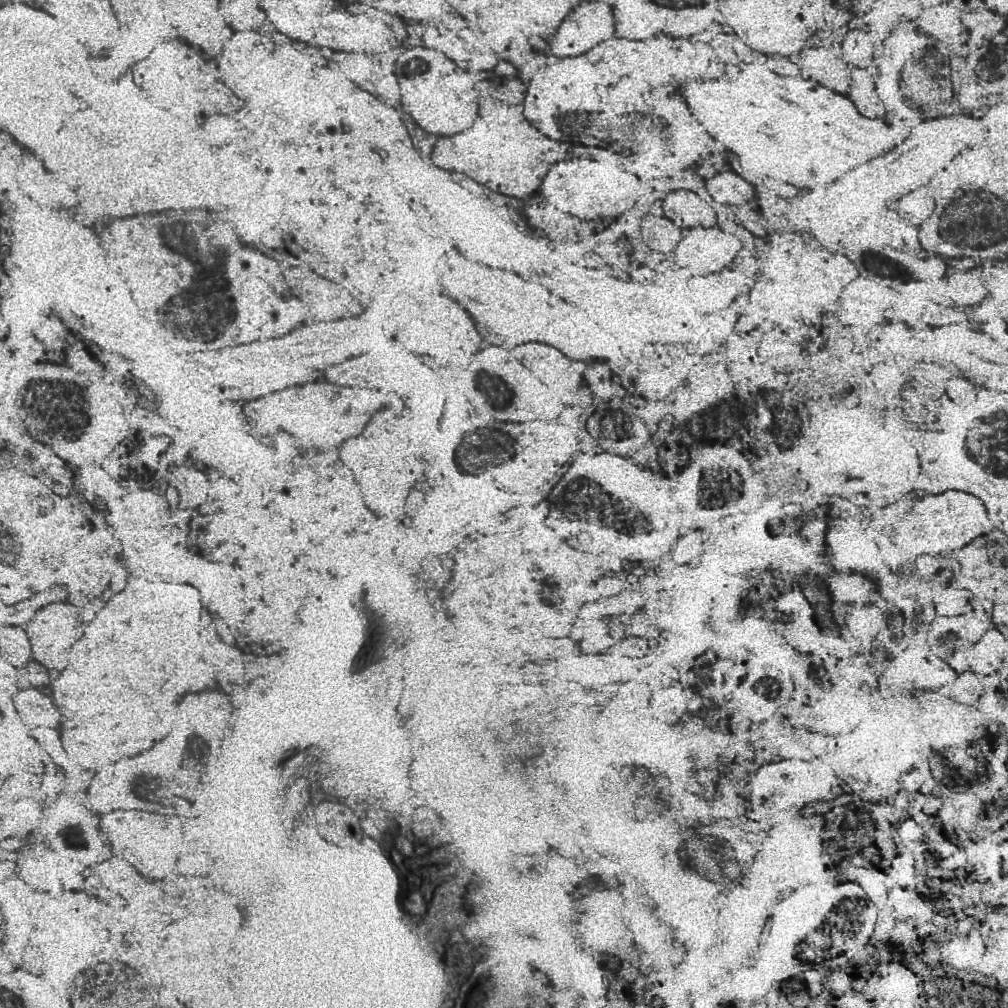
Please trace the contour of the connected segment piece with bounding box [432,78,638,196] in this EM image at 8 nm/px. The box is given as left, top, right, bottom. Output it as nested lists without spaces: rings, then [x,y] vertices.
[[[484,78],[476,82],[476,94],[480,98],[480,116],[478,120],[464,132],[454,136],[438,138],[438,146],[432,154],[434,166],[460,172],[468,178],[476,180],[490,190],[498,190],[502,194],[514,196],[528,196],[532,194],[546,170],[562,160],[572,156],[586,156],[604,164],[614,164],[622,168],[626,174],[636,174],[638,164],[630,158],[624,158],[608,148],[600,146],[584,146],[584,144],[570,144],[564,140],[552,140],[536,132],[522,116],[522,102],[526,94],[526,86],[520,78]]]

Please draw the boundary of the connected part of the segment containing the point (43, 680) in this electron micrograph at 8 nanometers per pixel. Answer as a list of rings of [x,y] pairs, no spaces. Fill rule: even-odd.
[[[30,662],[30,664],[24,668],[24,672],[26,672],[28,682],[30,682],[34,688],[40,688],[40,690],[50,688],[50,684],[52,684],[52,680],[50,680],[50,672],[48,672],[42,664],[38,664],[38,662]]]

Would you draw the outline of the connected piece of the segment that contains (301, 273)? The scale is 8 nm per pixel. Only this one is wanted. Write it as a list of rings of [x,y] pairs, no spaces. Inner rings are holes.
[[[294,268],[286,282],[298,298],[308,302],[320,320],[338,320],[362,312],[362,306],[340,284],[316,276],[312,268]]]

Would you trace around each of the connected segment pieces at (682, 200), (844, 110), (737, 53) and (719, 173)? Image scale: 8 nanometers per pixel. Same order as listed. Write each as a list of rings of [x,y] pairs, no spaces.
[[[670,190],[660,198],[662,212],[668,220],[678,224],[680,228],[686,226],[716,226],[716,212],[710,204],[706,204],[698,194],[690,190]]]
[[[746,66],[734,80],[684,84],[682,98],[698,124],[702,124],[704,132],[712,140],[720,142],[730,156],[736,156],[748,174],[758,178],[774,178],[792,184],[798,190],[814,190],[822,184],[838,180],[850,168],[890,152],[894,146],[904,142],[910,132],[908,126],[894,114],[886,114],[886,120],[864,118],[854,110],[846,96],[830,92],[814,82],[804,82],[802,78],[774,76],[762,66]]]
[[[720,34],[708,42],[708,48],[714,52],[722,64],[742,64],[746,46],[732,34]]]
[[[728,168],[716,170],[710,178],[704,180],[704,184],[712,200],[720,204],[738,204],[752,196],[752,184]]]

